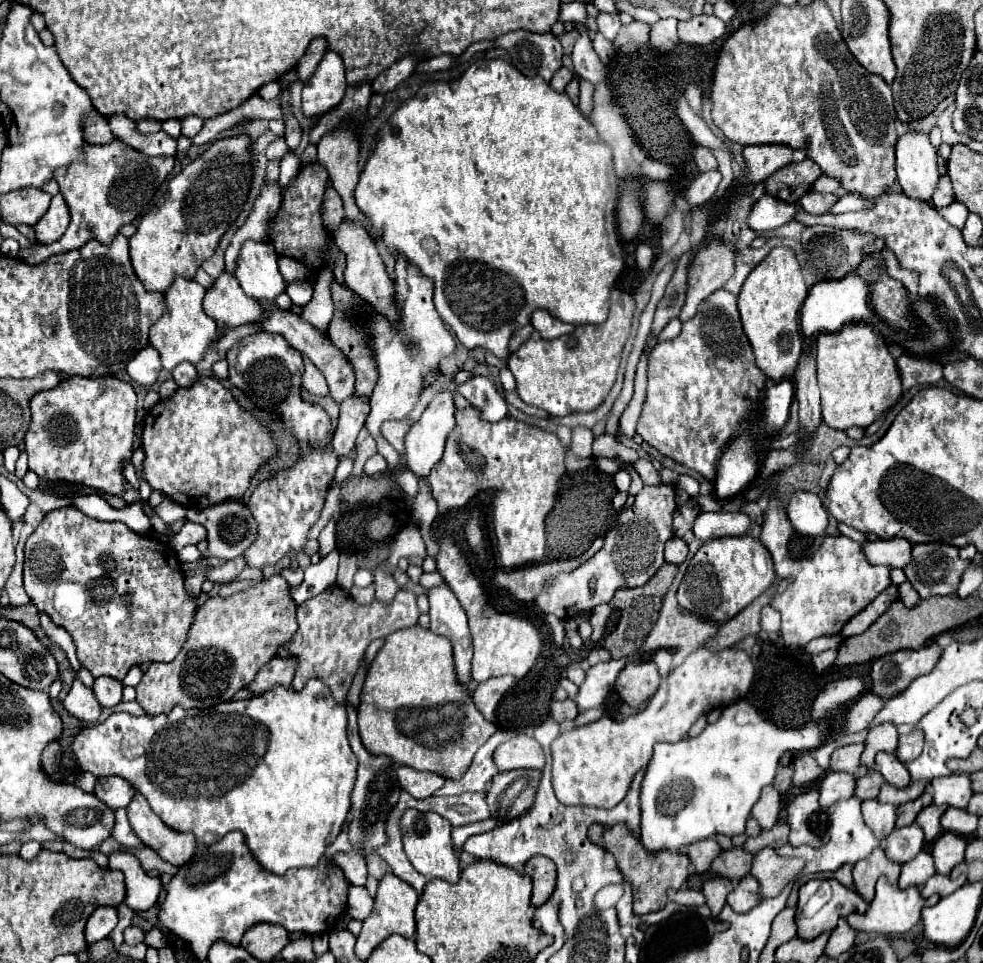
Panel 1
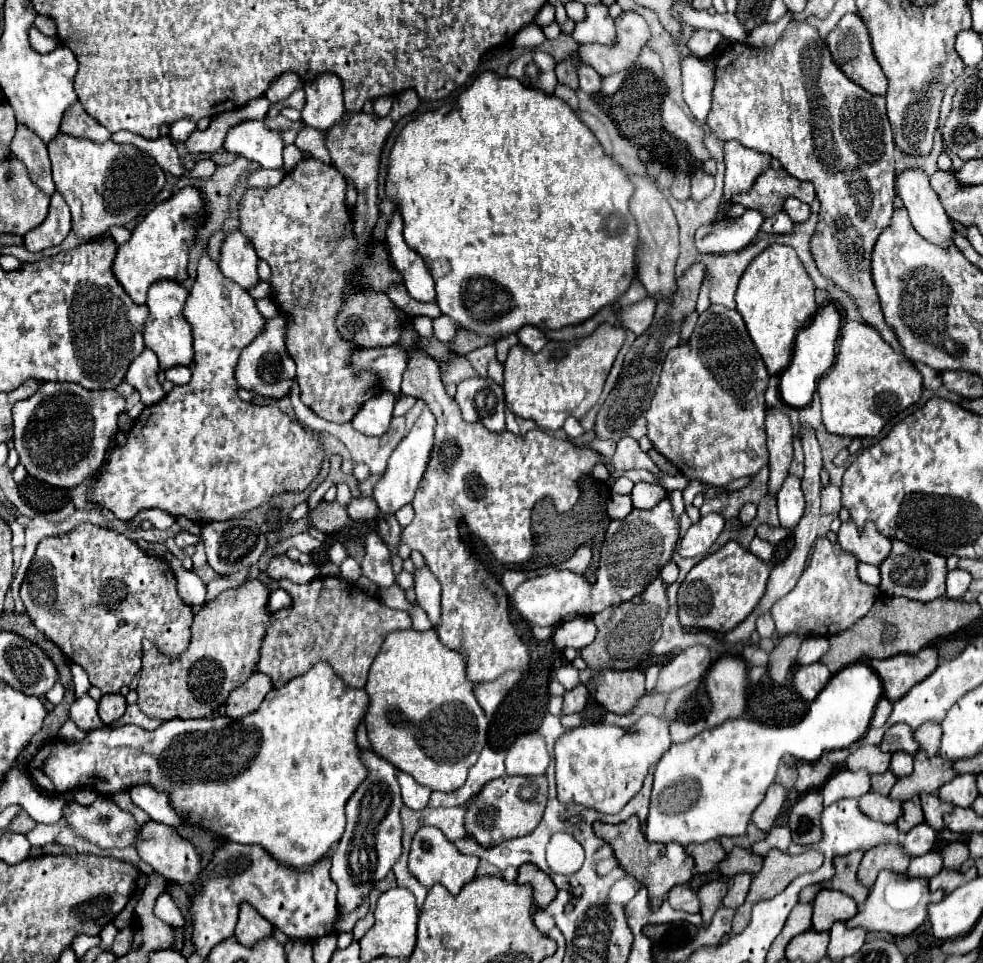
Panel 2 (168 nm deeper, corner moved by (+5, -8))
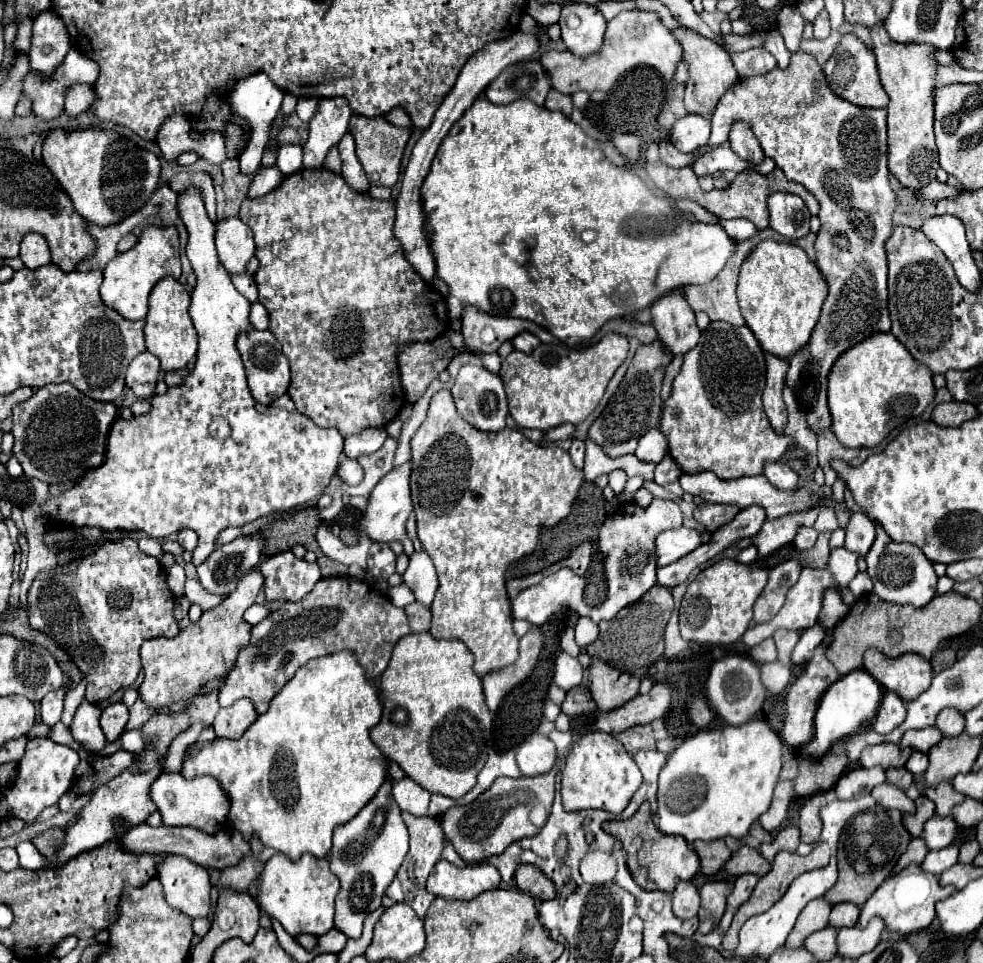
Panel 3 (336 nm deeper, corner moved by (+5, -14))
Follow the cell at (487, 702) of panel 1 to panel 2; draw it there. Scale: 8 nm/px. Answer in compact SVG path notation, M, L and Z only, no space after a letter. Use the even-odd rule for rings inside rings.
M514 669L514 671L502 673L498 679L490 681L490 683L476 683L474 685L474 695L476 695L478 703L482 705L482 709L486 711L486 715L492 715L498 709L498 705L506 697L506 693L520 679L520 675L522 675L522 671Z

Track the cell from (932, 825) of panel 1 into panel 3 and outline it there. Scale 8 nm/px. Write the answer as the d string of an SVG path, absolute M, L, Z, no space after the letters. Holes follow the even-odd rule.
M944 781L944 783L940 783L940 785L934 787L934 789L932 789L932 787L926 787L924 783L918 783L916 787L918 787L920 795L928 797L928 799L936 805L936 815L944 815L944 817L948 817L950 811L952 811L952 807L956 807L958 803L964 801L964 795L956 793L956 791L952 789L950 781L948 781L948 783Z

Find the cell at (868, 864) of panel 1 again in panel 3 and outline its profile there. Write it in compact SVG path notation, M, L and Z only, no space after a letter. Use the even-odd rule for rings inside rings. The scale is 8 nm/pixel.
M912 839L910 843L908 843L908 849L906 849L906 853L898 859L898 863L894 865L894 873L896 871L900 871L900 869L904 869L904 867L908 867L908 865L914 865L914 863L922 863L922 859L926 857L926 853L928 853L928 849L926 849L926 845L924 845L924 839Z

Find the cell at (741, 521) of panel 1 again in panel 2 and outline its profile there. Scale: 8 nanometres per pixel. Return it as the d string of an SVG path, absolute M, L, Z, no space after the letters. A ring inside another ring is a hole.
M710 513L706 517L700 517L698 523L694 523L686 535L678 541L678 553L680 557L696 557L708 551L708 547L716 541L716 537L724 529L724 519L718 513Z

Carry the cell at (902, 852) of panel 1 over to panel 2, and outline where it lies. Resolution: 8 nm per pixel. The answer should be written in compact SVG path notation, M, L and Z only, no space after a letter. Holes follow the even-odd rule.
M920 823L912 831L906 833L902 847L912 857L918 857L918 855L928 853L934 847L934 843L936 843L936 829L932 829L928 823Z

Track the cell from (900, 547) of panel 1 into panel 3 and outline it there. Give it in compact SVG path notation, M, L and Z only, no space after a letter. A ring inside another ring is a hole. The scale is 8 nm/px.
M860 511L852 513L850 521L846 525L846 543L844 543L844 547L864 557L870 551L874 539L876 539L876 523Z

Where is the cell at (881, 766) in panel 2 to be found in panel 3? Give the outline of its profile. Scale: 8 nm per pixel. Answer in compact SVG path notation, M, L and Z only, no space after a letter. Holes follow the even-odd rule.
M880 743L874 747L866 747L860 755L860 765L870 769L880 765L882 769L894 769L894 767L902 767L908 757L910 757L912 749L900 749L894 743Z

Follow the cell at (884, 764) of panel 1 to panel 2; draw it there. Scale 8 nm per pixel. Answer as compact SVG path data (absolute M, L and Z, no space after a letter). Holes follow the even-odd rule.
M898 751L892 755L892 763L890 763L890 771L898 773L898 777L910 775L912 773L912 765L914 765L914 757L910 753Z

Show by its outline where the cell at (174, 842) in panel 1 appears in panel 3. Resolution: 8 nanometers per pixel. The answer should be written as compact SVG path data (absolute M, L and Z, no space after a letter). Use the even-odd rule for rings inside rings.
M164 857L156 865L156 877L164 885L168 905L188 917L206 917L210 911L208 869L186 857Z

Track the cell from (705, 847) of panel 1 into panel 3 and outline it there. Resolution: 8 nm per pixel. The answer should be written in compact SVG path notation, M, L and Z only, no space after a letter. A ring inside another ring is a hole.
M722 839L716 841L696 841L694 843L694 851L700 857L700 865L702 865L702 873L704 875L714 875L722 869L722 865L730 859L730 849L726 847L726 843Z

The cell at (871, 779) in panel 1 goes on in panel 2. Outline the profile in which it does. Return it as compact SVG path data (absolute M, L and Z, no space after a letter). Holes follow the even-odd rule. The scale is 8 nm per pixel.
M886 771L886 773L880 773L880 775L872 775L872 781L874 781L872 789L878 789L878 793L886 793L888 795L890 789L894 787L894 783L898 781L898 777L894 773Z

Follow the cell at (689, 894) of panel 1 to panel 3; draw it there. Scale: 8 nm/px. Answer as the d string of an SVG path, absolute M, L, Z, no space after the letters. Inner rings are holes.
M680 881L672 893L672 909L676 917L694 919L700 909L698 889L688 881Z

